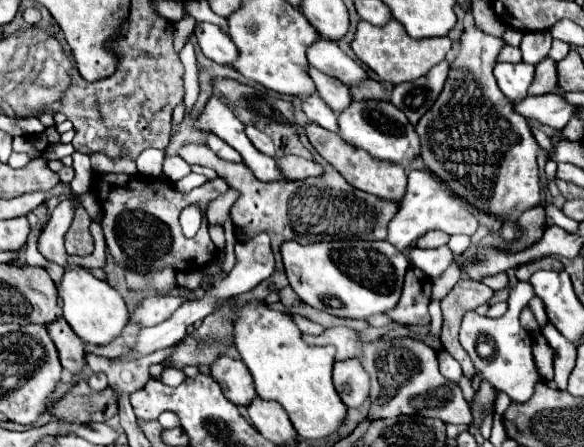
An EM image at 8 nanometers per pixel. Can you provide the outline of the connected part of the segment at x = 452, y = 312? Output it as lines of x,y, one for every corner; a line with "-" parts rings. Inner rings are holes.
474,280
458,282
440,304
442,304
442,316
444,316
442,334
440,334
442,346
460,362
464,374
468,378
474,378
474,366
470,362
470,356
460,346
456,336
458,336
462,316
468,310
472,310
472,306
480,306
480,282
474,282

